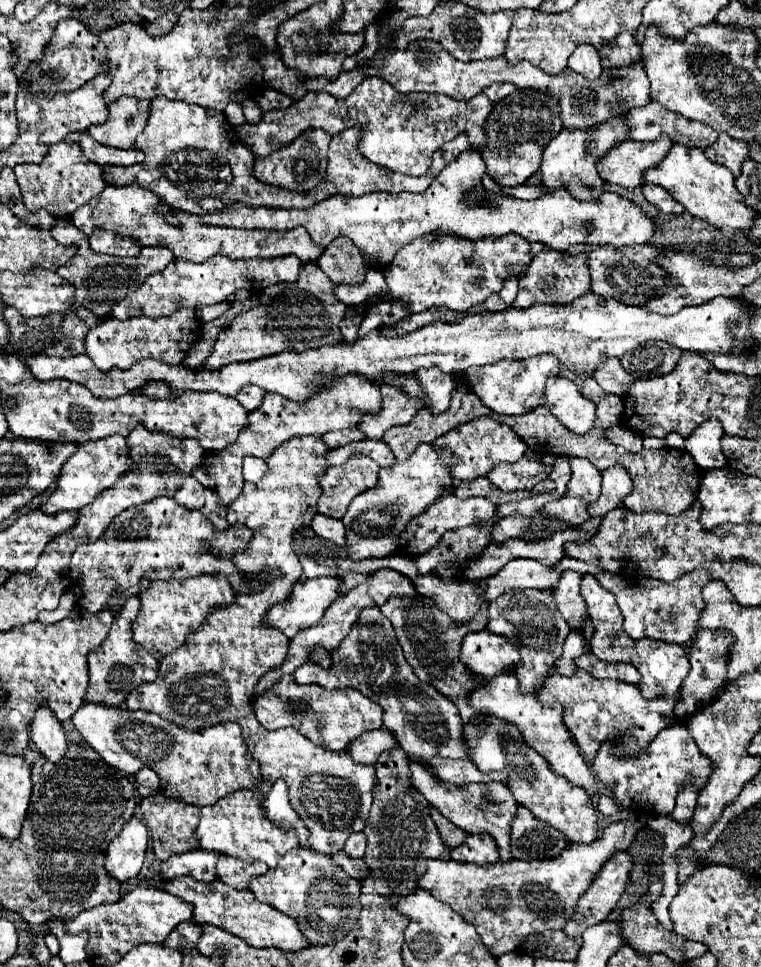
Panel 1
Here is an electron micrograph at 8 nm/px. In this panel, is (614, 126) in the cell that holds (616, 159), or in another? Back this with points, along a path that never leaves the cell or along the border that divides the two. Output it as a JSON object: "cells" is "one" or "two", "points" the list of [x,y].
{"cells":"two","points":[[605,182],[604,178],[599,174],[599,169],[596,167],[598,161],[601,161],[601,158],[616,145],[631,140]]}

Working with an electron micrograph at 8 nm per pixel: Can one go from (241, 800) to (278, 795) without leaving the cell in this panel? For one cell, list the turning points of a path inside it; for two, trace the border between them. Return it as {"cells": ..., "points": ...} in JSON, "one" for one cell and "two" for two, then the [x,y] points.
{"cells":"two","points":[[273,782],[271,791],[267,796],[261,798],[261,804],[264,806],[270,821],[281,825],[283,830],[293,829],[296,831]]}

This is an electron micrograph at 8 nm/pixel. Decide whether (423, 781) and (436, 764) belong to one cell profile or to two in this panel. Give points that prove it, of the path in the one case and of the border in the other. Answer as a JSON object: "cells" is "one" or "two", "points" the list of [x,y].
{"cells":"two","points":[[424,763],[424,767],[431,771],[433,776],[437,777],[437,780],[453,783],[454,785],[491,782],[507,784]]}

